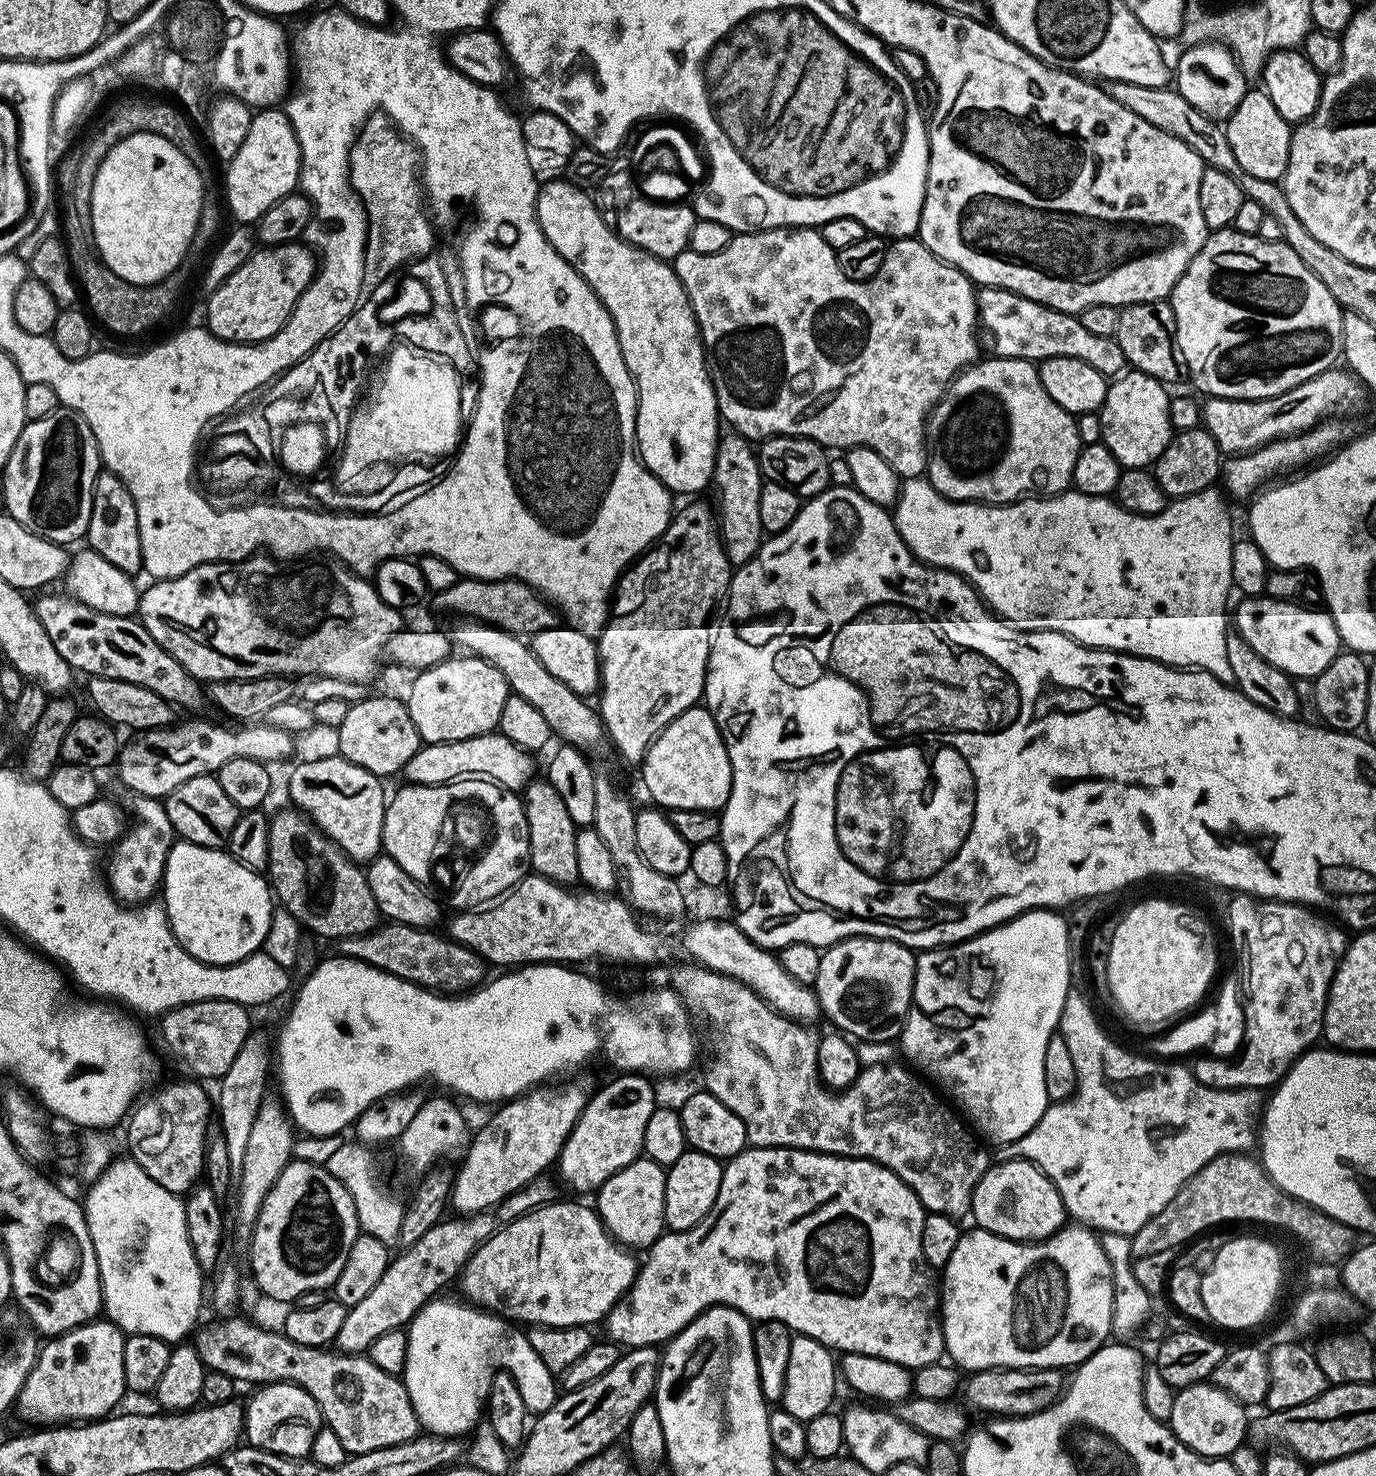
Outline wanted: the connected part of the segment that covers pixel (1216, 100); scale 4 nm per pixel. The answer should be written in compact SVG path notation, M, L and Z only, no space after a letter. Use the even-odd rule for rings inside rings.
M1204 43L1187 47L1186 51L1174 66L1174 87L1177 92L1194 106L1206 118L1217 122L1227 122L1230 114L1238 110L1244 93L1249 91L1250 84L1241 70L1235 56L1223 44Z

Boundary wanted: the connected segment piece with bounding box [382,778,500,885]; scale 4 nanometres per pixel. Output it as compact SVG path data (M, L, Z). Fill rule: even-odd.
M461 778L450 784L405 783L403 787L393 796L391 793L384 810L383 851L394 858L410 878L427 885L428 879L434 875L434 869L428 865L428 856L432 856L432 836L436 836L436 824L444 820L444 808L448 808L456 796L500 796L500 792L496 792L493 780L483 778Z

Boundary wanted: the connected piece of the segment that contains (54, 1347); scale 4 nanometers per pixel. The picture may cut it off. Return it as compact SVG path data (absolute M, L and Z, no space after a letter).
M107 1318L94 1319L81 1328L51 1337L41 1347L40 1357L30 1370L16 1398L14 1412L22 1419L29 1420L32 1423L29 1425L32 1426L60 1426L65 1422L91 1422L107 1417L115 1409L112 1407L126 1396L122 1374L122 1350L125 1339L126 1333Z

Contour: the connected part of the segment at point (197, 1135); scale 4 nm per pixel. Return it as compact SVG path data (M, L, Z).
M188 1080L148 1094L153 1096L145 1095L126 1120L131 1159L136 1160L158 1186L166 1186L166 1190L178 1197L191 1192L205 1175L204 1146L210 1135L208 1119L214 1116L214 1100L200 1085L203 1083Z

